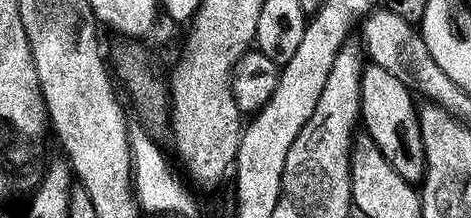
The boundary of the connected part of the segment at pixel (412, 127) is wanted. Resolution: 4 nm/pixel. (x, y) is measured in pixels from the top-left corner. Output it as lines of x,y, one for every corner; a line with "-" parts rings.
370,62
361,69
359,97
361,98
359,123
364,134
369,135
371,141
375,141
375,145
379,147
379,153
383,153
383,157
387,159
387,165
391,165
391,169
395,169
395,173
399,173
399,177
403,177
408,183
420,184
425,178
425,150
421,137
419,107
418,104
413,104
414,92
406,83
399,81
399,77
395,77
395,73
387,73
387,69
383,69
378,63

